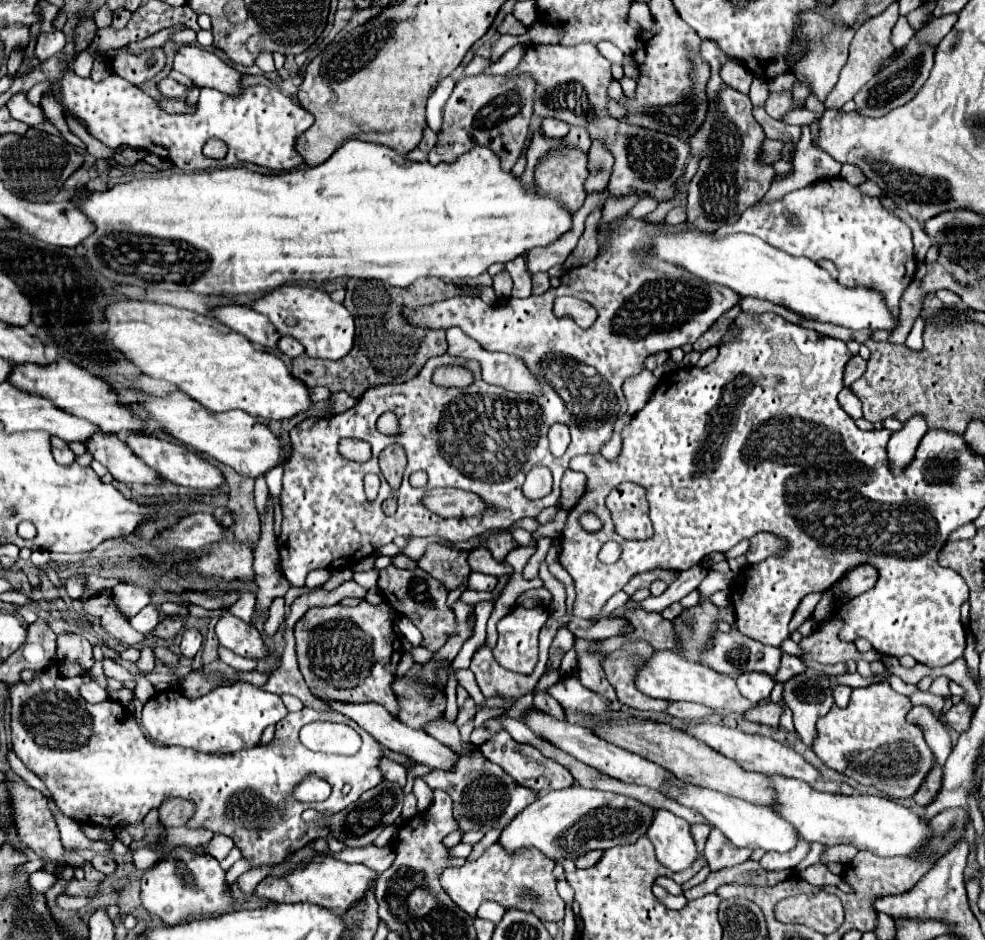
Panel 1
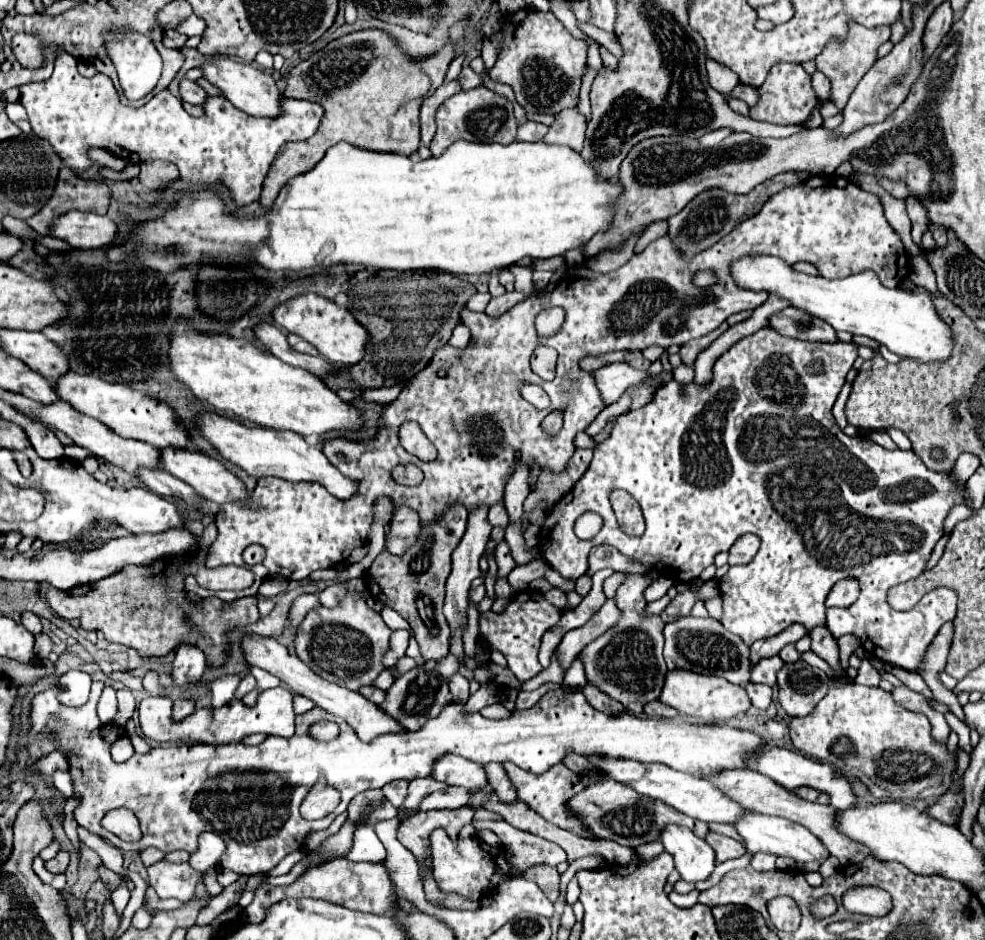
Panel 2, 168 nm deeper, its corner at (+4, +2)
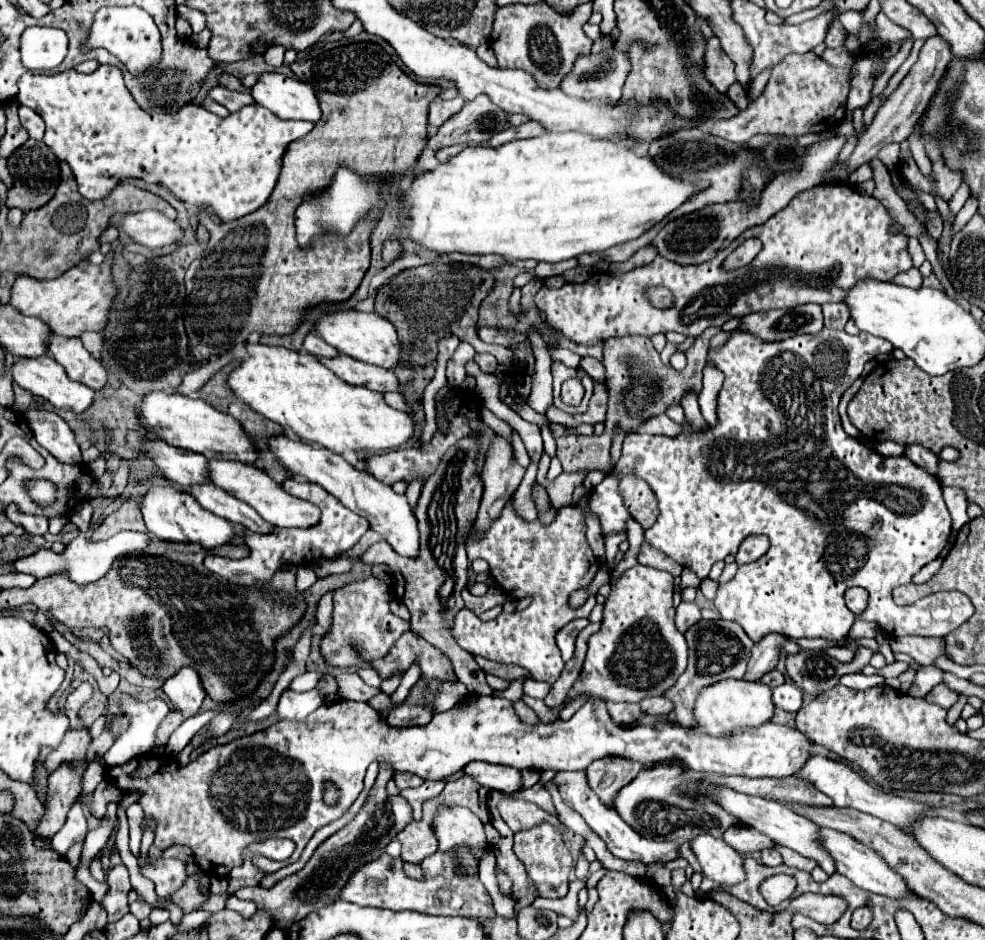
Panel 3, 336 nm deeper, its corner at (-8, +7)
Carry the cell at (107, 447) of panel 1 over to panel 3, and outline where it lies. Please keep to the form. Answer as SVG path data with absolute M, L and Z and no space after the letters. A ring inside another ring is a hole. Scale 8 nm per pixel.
M194 485L194 489L190 491L196 501L212 511L218 517L224 517L236 525L242 525L246 529L250 529L252 533L272 533L274 525L264 521L250 505L246 505L240 499L234 499L230 493L226 493L224 489L216 487L216 485Z

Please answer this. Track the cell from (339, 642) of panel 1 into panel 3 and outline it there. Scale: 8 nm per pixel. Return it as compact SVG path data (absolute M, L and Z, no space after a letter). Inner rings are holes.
M368 577L364 581L348 583L346 587L334 591L334 625L332 631L322 639L322 655L328 665L338 669L360 667L372 659L384 657L394 641L410 629L410 623L396 617L390 611L392 586L378 577Z

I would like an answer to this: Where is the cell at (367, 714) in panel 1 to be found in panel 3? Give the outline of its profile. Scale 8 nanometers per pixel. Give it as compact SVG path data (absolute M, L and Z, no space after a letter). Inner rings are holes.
M474 761L466 765L466 775L472 775L478 783L504 793L516 793L522 789L522 775L518 769L506 765L494 765L486 761Z

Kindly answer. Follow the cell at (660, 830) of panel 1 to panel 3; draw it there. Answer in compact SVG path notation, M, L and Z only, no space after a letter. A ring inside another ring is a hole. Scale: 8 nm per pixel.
M710 835L696 837L692 841L692 851L702 865L702 873L714 883L736 885L746 879L742 855L722 839L714 839Z

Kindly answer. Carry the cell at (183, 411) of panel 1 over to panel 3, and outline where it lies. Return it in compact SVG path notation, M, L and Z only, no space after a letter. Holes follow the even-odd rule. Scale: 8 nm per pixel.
M288 435L284 437L272 437L270 439L270 451L278 457L278 461L292 471L296 477L304 477L310 483L316 483L324 487L328 493L332 493L344 507L352 509L354 513L372 519L370 529L380 533L390 547L402 555L402 557L418 557L420 551L420 533L418 533L418 521L408 505L404 495L398 495L392 491L390 485L380 483L376 477L372 477L366 471L360 471L344 461L342 455L330 453L328 449L314 449L302 441L294 441Z

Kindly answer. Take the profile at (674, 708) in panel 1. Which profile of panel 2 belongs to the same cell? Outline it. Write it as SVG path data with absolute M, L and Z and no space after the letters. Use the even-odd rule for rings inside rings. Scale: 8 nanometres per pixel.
M654 700L654 702L644 706L644 714L650 716L650 718L674 718L678 712L674 708L670 708L670 706L666 706L664 702Z

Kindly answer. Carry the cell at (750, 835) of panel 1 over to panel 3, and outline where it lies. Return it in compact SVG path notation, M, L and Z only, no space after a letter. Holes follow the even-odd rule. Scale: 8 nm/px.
M822 829L822 845L826 845L826 849L830 851L830 855L834 857L838 873L842 873L844 877L848 877L856 887L866 889L866 891L876 893L876 895L890 897L890 899L904 899L904 897L912 895L912 891L906 885L904 877L898 871L894 871L874 849L862 845L854 837L846 835L846 833L840 833L836 829Z

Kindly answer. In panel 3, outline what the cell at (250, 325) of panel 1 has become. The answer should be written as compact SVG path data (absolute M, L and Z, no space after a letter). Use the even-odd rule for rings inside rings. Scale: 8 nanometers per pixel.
M338 355L334 359L318 357L318 361L322 361L328 369L332 369L338 377L342 377L348 383L364 385L364 387L368 387L372 391L378 391L378 393L386 393L386 391L402 393L402 385L396 379L394 371L386 371L382 367L356 361L348 355Z

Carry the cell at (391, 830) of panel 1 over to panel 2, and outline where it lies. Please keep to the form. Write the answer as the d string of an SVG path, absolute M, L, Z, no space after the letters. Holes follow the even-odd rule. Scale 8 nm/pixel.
M358 826L354 832L354 844L348 850L346 860L368 860L368 862L382 862L386 856L386 850L382 842L378 840L376 832L370 826Z

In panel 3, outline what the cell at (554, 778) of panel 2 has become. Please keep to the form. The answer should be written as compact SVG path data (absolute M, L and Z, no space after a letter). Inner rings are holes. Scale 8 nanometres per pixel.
M560 771L554 777L560 795L564 799L566 805L570 805L574 811L578 811L584 821L590 825L590 829L608 845L608 849L620 857L620 859L628 859L628 861L640 861L640 863L666 863L666 861L674 861L678 857L678 843L676 841L650 841L646 837L642 837L640 833L636 833L626 821L622 821L622 817L618 817L616 811L606 809L606 805L602 805L602 801L598 801L598 797L594 797L594 791L588 787L586 781L586 773L584 771Z

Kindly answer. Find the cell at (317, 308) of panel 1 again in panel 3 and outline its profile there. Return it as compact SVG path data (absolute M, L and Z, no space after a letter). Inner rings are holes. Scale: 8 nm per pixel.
M338 311L338 313L322 315L322 319L316 325L316 331L326 343L330 343L340 353L352 359L378 365L384 369L396 369L400 365L400 341L398 341L396 327L388 319L380 317L378 313Z

